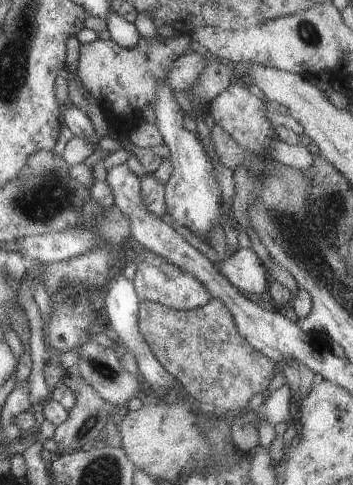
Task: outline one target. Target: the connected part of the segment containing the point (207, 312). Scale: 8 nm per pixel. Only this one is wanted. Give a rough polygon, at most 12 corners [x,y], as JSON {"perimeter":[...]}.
{"perimeter":[[140,300],[155,359],[199,403],[239,413],[270,359],[222,301]]}

